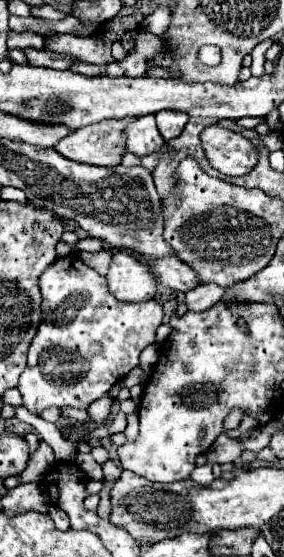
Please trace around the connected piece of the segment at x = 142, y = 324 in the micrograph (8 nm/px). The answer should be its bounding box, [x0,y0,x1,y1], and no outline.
[19,257,163,415]

